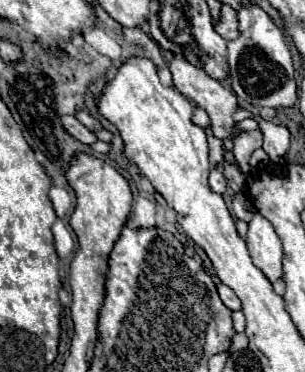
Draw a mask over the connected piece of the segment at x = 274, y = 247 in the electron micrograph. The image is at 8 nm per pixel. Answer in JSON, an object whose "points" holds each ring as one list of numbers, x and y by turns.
{"points":[[254,212,249,230,247,230,247,248,253,258,253,264,271,280,275,282,282,277,281,240,269,220,265,220,261,214]]}

